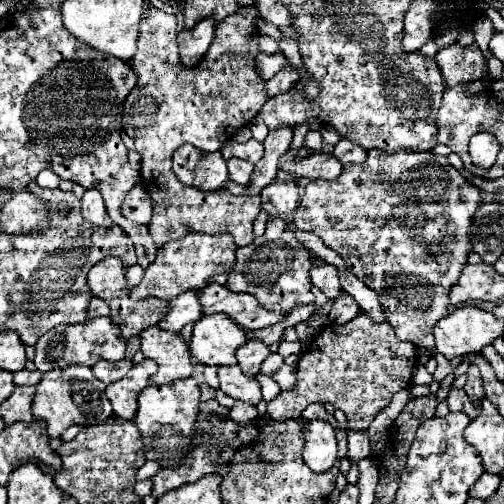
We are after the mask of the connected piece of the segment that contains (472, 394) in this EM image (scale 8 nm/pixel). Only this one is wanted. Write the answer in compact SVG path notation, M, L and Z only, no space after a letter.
M469 370L469 378L467 378L467 384L463 386L463 390L467 392L467 396L473 400L473 402L481 402L485 398L485 392L483 392L483 380L477 372L471 372Z

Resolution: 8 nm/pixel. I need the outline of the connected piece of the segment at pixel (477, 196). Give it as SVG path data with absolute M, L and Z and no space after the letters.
M371 148L363 164L345 164L341 176L333 182L309 182L293 212L293 224L299 230L315 232L325 246L345 260L347 268L365 282L365 286L379 294L379 302L387 310L387 322L393 324L399 340L431 348L435 354L433 328L449 314L449 288L457 282L473 250L469 244L469 224L473 224L477 206L481 206L481 190L467 182L459 170L449 164L447 156L411 150L387 154Z

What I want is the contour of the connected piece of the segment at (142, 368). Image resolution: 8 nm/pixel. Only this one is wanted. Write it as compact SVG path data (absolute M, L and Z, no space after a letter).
M145 358L139 364L133 364L133 368L129 370L129 374L121 380L117 380L117 384L109 384L105 394L113 406L113 412L119 418L125 420L133 420L135 410L137 410L137 396L143 388L149 386L149 378L157 372L157 364L149 358Z

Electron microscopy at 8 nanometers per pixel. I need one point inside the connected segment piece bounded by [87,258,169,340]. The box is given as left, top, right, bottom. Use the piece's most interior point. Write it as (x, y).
(107, 280)

